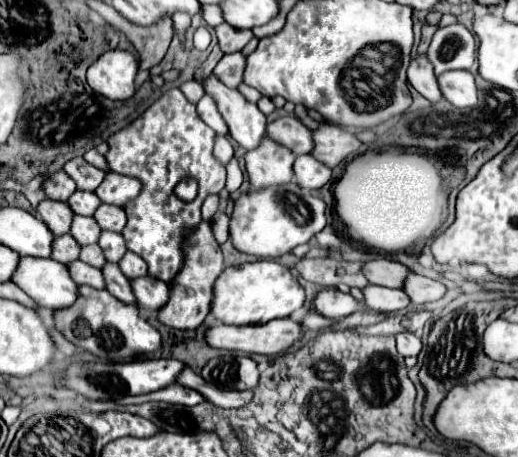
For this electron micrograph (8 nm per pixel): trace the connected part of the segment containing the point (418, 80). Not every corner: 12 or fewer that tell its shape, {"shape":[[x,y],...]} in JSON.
{"shape":[[427,56],[411,58],[407,82],[429,102],[443,98]]}

